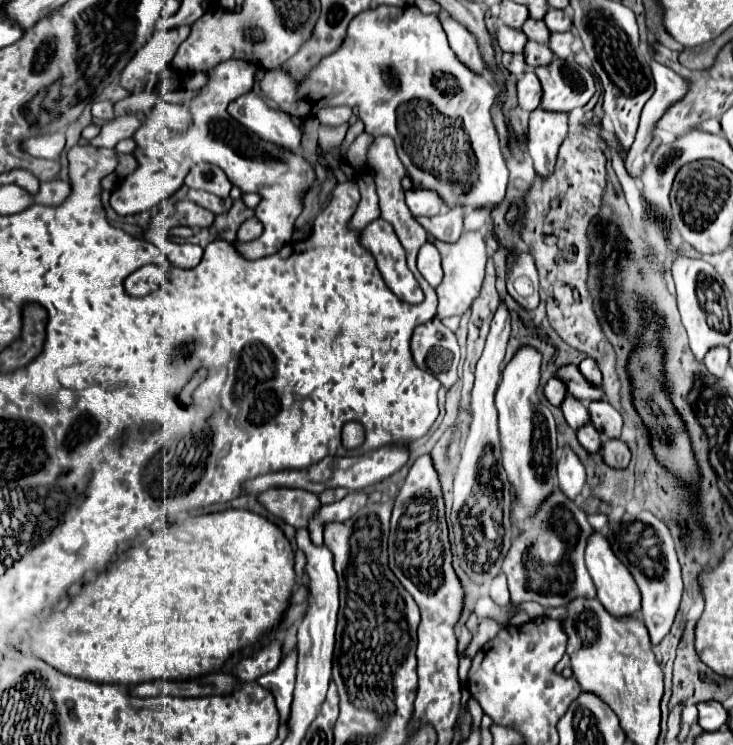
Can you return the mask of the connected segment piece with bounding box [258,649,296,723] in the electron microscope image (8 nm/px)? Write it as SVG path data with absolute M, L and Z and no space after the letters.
M296 649L290 651L274 671L258 679L258 683L274 695L282 723L288 721L290 715L294 679L296 679Z

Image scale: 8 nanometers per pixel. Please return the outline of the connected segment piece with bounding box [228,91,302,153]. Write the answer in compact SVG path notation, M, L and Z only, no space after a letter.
M254 91L232 101L228 113L260 139L284 147L292 153L300 149L302 133L292 117L280 109L270 109Z

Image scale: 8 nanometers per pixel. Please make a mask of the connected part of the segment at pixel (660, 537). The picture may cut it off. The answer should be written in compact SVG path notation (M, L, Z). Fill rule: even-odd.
M640 511L636 515L626 513L620 521L610 521L606 529L606 539L614 551L614 555L622 561L622 565L628 567L632 573L636 585L642 593L642 623L646 625L650 633L652 645L658 645L670 631L680 599L682 599L682 575L680 575L680 563L674 551L674 539L668 531L668 527L654 517L650 511Z

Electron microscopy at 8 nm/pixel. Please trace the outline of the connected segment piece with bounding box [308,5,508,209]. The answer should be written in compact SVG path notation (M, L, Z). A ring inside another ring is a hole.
M382 5L378 9L370 9L370 11L364 11L364 13L358 13L350 21L346 39L342 41L340 49L336 49L328 57L322 57L322 61L308 71L308 101L312 103L308 107L308 117L312 115L312 107L318 101L322 101L324 107L348 105L352 109L358 109L358 117L362 119L366 133L370 133L372 137L390 135L396 141L398 157L404 163L408 177L412 179L412 189L430 189L430 191L434 191L436 195L440 195L440 199L444 201L444 205L450 207L450 209L456 207L456 205L460 205L464 209L482 209L482 207L492 209L492 207L498 207L502 203L502 199L504 199L506 185L508 185L508 169L506 169L506 163L504 163L504 157L502 157L502 151L500 151L496 129L494 129L492 119L490 119L490 109L492 109L492 105L496 101L496 95L498 95L498 89L496 89L496 85L486 75L472 73L472 69L468 69L452 53L452 49L448 45L448 39L446 39L446 33L444 33L438 17L436 15L420 13L420 9L416 9L416 5L410 5L410 7L388 7L388 5ZM440 77L444 77L444 89L440 89L438 83L436 83L436 79L440 79Z

